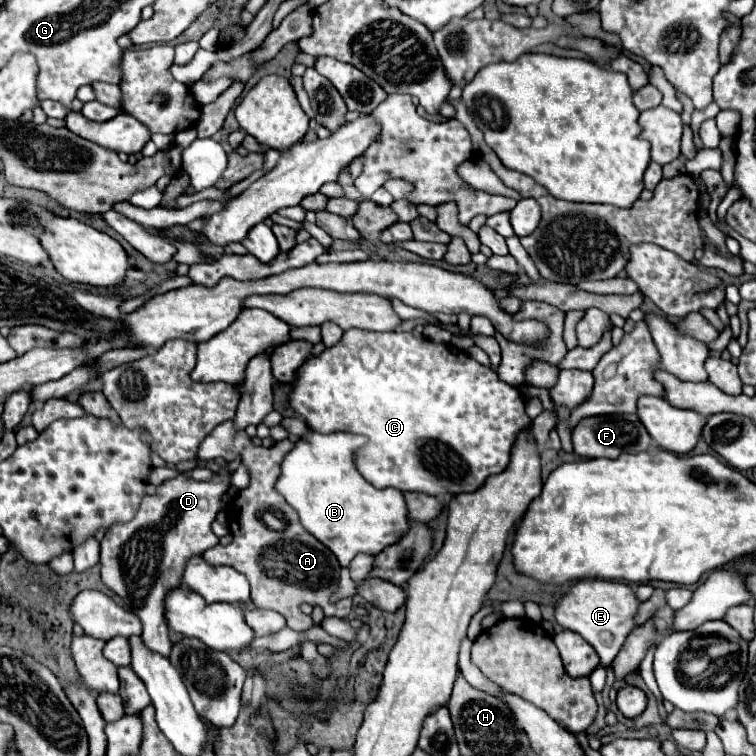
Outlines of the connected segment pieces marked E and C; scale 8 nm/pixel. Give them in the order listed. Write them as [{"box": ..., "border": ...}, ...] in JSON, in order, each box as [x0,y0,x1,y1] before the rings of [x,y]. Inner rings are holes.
[{"box":[554,580,640,668],"border":[[[580,580],[554,606],[554,620],[564,630],[572,630],[590,642],[600,658],[600,666],[608,668],[620,652],[626,636],[634,630],[634,616],[640,602],[634,592],[622,582]]]},{"box":[290,328,532,496],"border":[[[356,328],[346,330],[338,344],[324,350],[316,358],[308,358],[306,364],[298,370],[298,378],[296,378],[296,384],[294,384],[294,392],[290,396],[290,404],[296,410],[296,414],[300,414],[308,422],[308,426],[316,432],[322,432],[322,434],[350,432],[350,434],[366,436],[368,446],[358,450],[356,466],[358,466],[360,474],[372,486],[376,486],[376,488],[396,488],[396,490],[402,490],[402,492],[424,492],[424,494],[432,494],[432,496],[476,492],[486,482],[488,476],[504,472],[508,462],[510,462],[510,452],[512,452],[512,446],[514,446],[518,434],[526,432],[526,428],[530,428],[530,424],[532,424],[532,420],[526,416],[526,410],[524,410],[526,402],[520,396],[518,388],[514,388],[510,384],[504,384],[494,370],[478,364],[466,352],[454,350],[448,344],[436,344],[432,340],[426,340],[424,336],[418,338],[412,332],[396,334],[396,332],[362,332],[362,330],[356,330]]]}]

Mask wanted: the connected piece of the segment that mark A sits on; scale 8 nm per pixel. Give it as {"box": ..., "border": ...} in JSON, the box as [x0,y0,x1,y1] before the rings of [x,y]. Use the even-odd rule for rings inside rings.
{"box":[204,432,352,632],"border":[[[240,432],[240,456],[242,464],[250,470],[250,486],[242,490],[226,510],[232,542],[228,546],[214,546],[206,550],[204,558],[210,564],[226,564],[242,572],[250,582],[250,598],[256,608],[274,610],[286,618],[288,628],[304,632],[312,626],[312,618],[300,612],[300,604],[308,602],[312,606],[320,606],[326,616],[348,618],[352,598],[336,604],[330,602],[330,594],[338,588],[340,564],[322,542],[302,528],[294,508],[274,488],[280,476],[280,464],[292,448],[294,440],[276,442],[270,448],[254,446],[250,436]],[[262,520],[274,520],[274,530]]]}

